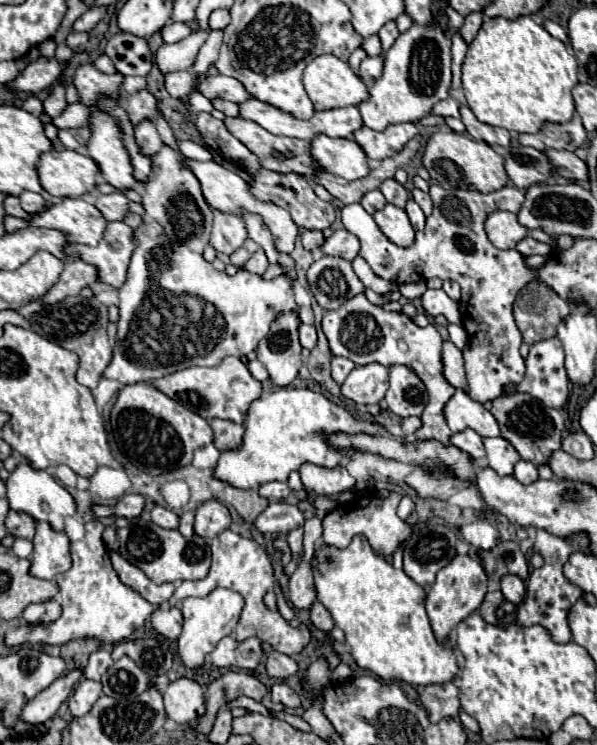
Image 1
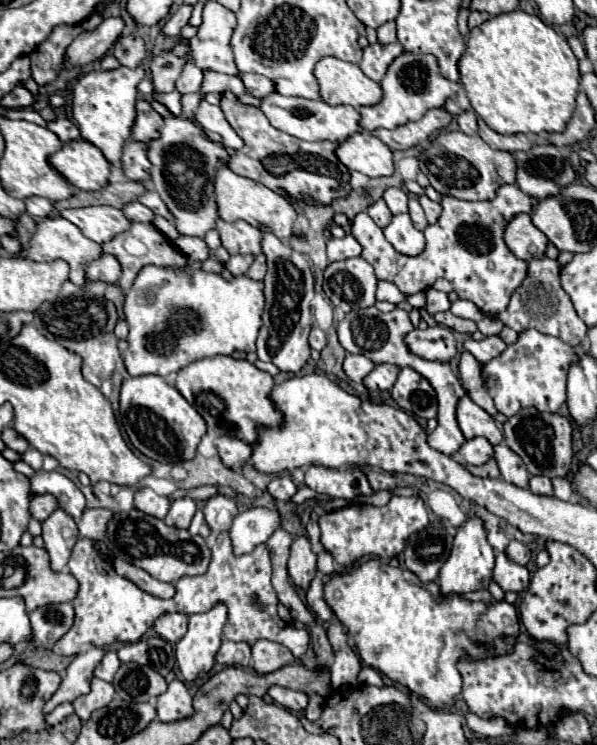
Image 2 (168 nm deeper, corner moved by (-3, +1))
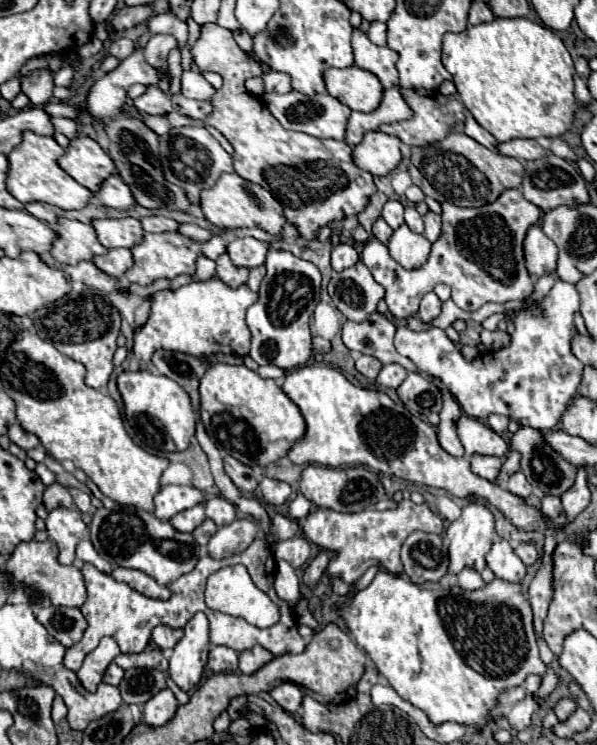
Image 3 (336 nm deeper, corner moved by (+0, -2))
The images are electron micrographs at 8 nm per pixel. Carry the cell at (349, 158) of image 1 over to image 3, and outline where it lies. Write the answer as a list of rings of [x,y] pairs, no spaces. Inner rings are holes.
[[[369,131],[361,145],[353,147],[353,159],[373,175],[387,175],[401,161],[401,139],[383,131]]]

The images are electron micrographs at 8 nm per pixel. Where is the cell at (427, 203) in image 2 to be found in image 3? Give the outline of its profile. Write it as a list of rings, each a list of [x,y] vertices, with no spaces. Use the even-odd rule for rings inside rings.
[[[429,211],[429,213],[425,215],[425,233],[423,233],[423,235],[425,235],[431,243],[435,243],[435,241],[439,239],[439,233],[441,233],[441,215]]]

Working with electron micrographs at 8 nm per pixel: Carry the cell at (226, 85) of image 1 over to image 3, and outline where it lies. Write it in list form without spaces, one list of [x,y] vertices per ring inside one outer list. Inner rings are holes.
[[[271,71],[263,75],[265,81],[265,91],[267,93],[289,93],[291,87],[291,77],[287,73],[279,73],[279,71]]]

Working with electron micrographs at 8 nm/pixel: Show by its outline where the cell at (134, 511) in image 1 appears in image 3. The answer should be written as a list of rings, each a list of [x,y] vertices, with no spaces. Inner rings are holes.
[[[167,485],[161,487],[159,495],[155,495],[155,515],[159,519],[171,519],[179,511],[191,509],[205,501],[205,493],[191,485]]]

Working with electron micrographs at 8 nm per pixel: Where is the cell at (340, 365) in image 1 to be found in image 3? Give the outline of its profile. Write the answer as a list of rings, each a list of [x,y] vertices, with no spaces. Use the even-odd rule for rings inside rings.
[[[361,355],[357,361],[355,361],[355,367],[361,375],[365,375],[367,379],[375,379],[383,367],[383,363],[375,357],[369,357],[369,355]]]

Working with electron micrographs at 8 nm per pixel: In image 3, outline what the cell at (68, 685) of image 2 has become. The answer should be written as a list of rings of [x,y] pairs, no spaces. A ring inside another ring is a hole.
[[[103,637],[99,647],[95,651],[91,651],[91,655],[85,657],[81,669],[77,671],[79,681],[83,683],[83,687],[87,687],[87,691],[95,691],[97,685],[103,681],[103,673],[109,667],[109,663],[121,655],[119,645],[111,639],[111,637]]]

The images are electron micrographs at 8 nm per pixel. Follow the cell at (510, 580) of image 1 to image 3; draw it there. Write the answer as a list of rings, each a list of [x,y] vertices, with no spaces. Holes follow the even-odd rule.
[[[499,539],[493,543],[491,551],[487,553],[487,565],[499,579],[507,579],[511,583],[523,581],[525,577],[525,565],[517,557],[513,545],[505,539]]]

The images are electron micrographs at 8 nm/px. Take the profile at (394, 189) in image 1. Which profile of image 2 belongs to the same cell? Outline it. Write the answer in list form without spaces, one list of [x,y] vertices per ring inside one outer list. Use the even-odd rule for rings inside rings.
[[[386,188],[384,192],[384,200],[388,204],[388,208],[392,210],[392,214],[398,214],[398,212],[408,212],[408,196],[402,188]]]

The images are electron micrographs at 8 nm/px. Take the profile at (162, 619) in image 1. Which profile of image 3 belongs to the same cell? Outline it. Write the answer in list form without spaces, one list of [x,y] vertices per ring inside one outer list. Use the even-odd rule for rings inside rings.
[[[163,625],[153,629],[153,641],[161,651],[173,649],[175,643],[181,639],[181,635],[183,635],[181,629],[169,629],[169,627],[163,627]]]

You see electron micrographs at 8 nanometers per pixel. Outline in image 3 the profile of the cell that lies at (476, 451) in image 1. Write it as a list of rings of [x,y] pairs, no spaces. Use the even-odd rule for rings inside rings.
[[[475,455],[475,459],[469,459],[469,461],[471,461],[471,469],[487,481],[495,481],[499,477],[499,469],[503,465],[501,459],[485,457],[485,455]]]

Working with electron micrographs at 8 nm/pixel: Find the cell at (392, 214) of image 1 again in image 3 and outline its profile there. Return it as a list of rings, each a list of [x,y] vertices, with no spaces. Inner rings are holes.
[[[403,225],[399,227],[399,231],[393,231],[389,241],[389,253],[401,267],[419,269],[427,263],[431,243],[423,235],[417,235],[407,225]]]

